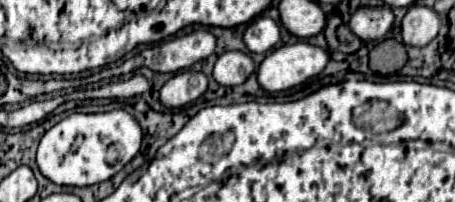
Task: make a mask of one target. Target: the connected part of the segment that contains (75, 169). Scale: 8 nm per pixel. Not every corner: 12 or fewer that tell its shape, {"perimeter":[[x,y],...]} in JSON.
{"perimeter":[[126,111],[72,113],[39,142],[56,185],[116,175],[142,143]]}

